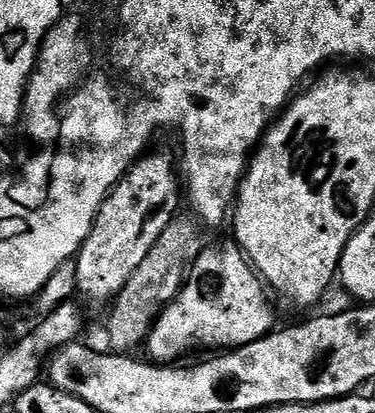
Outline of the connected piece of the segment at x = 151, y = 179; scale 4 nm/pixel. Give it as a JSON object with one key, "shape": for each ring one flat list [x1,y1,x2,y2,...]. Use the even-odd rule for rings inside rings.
{"shape":[[145,153,136,159,128,173,116,183,106,196,90,232,75,256,77,264,77,291,88,302,111,303,126,282,133,276,138,264,150,253,163,229,178,214,176,205,182,202,182,194,176,191,178,170,164,154]]}

